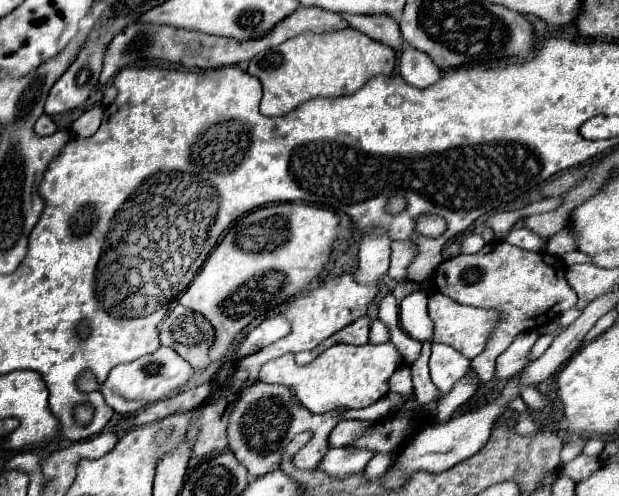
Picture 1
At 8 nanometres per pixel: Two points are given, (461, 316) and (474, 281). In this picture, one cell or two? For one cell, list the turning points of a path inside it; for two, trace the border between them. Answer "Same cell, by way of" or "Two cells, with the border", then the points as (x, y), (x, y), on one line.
Two cells, with the border (434, 288), (460, 305), (493, 310), (495, 314)

